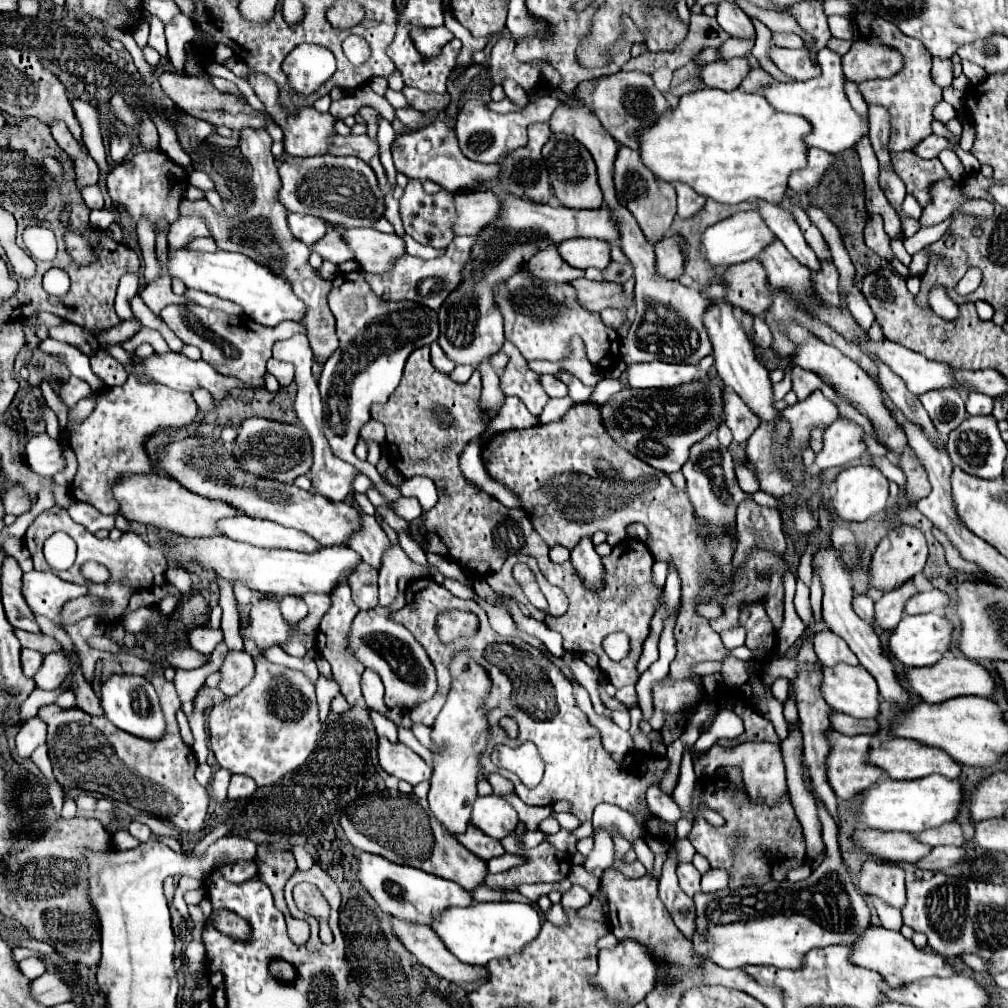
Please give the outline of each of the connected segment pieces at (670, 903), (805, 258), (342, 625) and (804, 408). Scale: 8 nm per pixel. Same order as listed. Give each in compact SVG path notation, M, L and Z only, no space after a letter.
M672 845L672 851L668 851L668 857L662 867L662 875L658 883L658 897L666 905L676 927L686 937L690 937L690 933L694 933L694 901L678 887L676 865L678 865L676 849Z
M756 201L756 209L758 213L762 213L768 229L772 233L776 233L776 237L784 243L784 247L808 269L818 271L820 261L816 257L816 253L810 249L810 245L806 243L800 227L796 225L794 217L790 211L786 211L780 205L770 205L768 201Z
M342 581L342 585L338 585L338 589L330 595L330 601L332 601L332 605L330 605L330 609L324 613L322 623L320 623L318 647L316 647L316 649L318 649L320 655L332 665L332 675L334 675L334 679L338 681L344 699L346 699L350 705L354 705L354 701L356 701L358 697L362 697L362 693L360 693L360 675L362 675L362 671L364 671L364 665L354 659L354 655L348 651L348 641L346 641L346 635L348 635L348 631L350 631L350 621L352 621L352 619L356 617L356 613L358 613L356 603L352 601L352 591L350 591L348 581Z
M816 391L812 397L786 407L782 411L782 417L788 419L792 425L790 447L796 455L800 455L800 447L810 443L812 427L818 427L820 423L830 425L834 419L838 419L838 409L832 401L826 401L820 391Z

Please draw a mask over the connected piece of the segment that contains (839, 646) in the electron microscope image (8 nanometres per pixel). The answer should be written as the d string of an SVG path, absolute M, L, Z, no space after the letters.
M830 629L818 631L814 635L814 651L816 651L820 665L824 667L834 667L840 661L848 665L858 665L858 657L850 651L846 641L842 641L842 637L838 637Z

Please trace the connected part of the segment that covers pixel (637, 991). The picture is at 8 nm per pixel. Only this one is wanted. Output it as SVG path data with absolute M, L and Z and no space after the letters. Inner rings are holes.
M624 939L614 949L602 949L598 953L598 973L594 975L594 981L600 989L604 989L608 999L638 1003L646 997L646 993L650 993L650 989L654 989L654 973L658 973L658 969L654 969L654 957L650 957L638 941Z

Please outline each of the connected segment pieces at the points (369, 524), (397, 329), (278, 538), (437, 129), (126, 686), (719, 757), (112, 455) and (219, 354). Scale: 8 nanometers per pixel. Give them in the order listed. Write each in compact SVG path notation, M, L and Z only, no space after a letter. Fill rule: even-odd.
M354 493L348 497L346 503L354 505L354 509L360 515L360 521L362 521L360 529L356 533L352 533L352 537L348 541L348 547L354 549L356 553L360 553L362 561L366 561L366 563L370 563L372 567L378 569L382 553L388 547L388 537L386 537L384 529L378 525L376 517L370 517L370 515L366 515L366 513L360 511L360 507L358 507L358 503L354 499Z
M360 271L338 273L328 295L328 305L336 317L336 333L340 347L324 363L318 381L324 405L323 429L336 457L358 467L362 461L354 455L358 433L370 419L372 403L386 403L400 383L408 355L438 339L438 313L412 301L384 301L372 293ZM334 391L344 391L344 401L338 399L338 409L330 405Z
M246 515L218 521L218 533L236 541L244 541L244 543L250 543L256 547L268 547L268 549L292 549L292 551L304 551L304 553L314 553L320 549L318 541L314 541L310 535L298 529L288 529L278 523L260 521Z
M434 121L432 125L416 131L416 133L398 135L398 139L394 139L392 155L394 155L394 165L396 165L398 173L404 173L408 179L434 181L444 191L450 191L450 193L472 189L476 185L476 181L480 181L480 179L496 179L496 173L500 169L500 165L474 163L468 157L464 157L458 147L456 133L450 131L442 121Z
M126 673L108 675L108 679L100 685L100 705L104 709L104 717L108 717L116 727L120 727L118 723L122 723L120 729L130 731L132 735L138 735L144 739L160 739L164 735L166 721L160 711L156 693L146 677L126 675Z
M742 743L734 749L724 749L724 747L714 745L694 764L697 779L711 776L722 765L740 765L742 767L744 783L746 783L746 789L748 789L748 795L752 801L776 805L788 797L786 771L784 771L784 763L782 763L780 745L774 745L774 743Z
M134 375L128 377L128 381L124 383L124 387L106 387L102 389L102 393L96 395L96 409L80 423L76 425L72 437L70 437L70 447L76 453L76 461L78 461L78 471L76 477L72 481L72 493L76 499L80 499L80 491L84 493L84 501L90 503L92 507L96 507L100 513L104 515L112 515L118 511L118 503L112 497L112 489L110 485L122 477L124 473L152 473L152 463L144 451L144 439L152 433L156 433L158 429L176 429L176 427L184 427L192 423L198 406L194 401L192 394L189 392L174 391L170 387L164 385L142 385Z
M166 305L160 311L160 319L186 343L196 345L202 351L202 359L218 373L226 377L238 377L244 385L250 385L250 389L264 389L264 375L266 375L266 361L270 359L270 349L278 339L290 337L294 333L304 331L300 323L284 321L276 327L264 327L256 321L238 319L238 325L230 325L230 317L222 311L210 311L200 305Z

